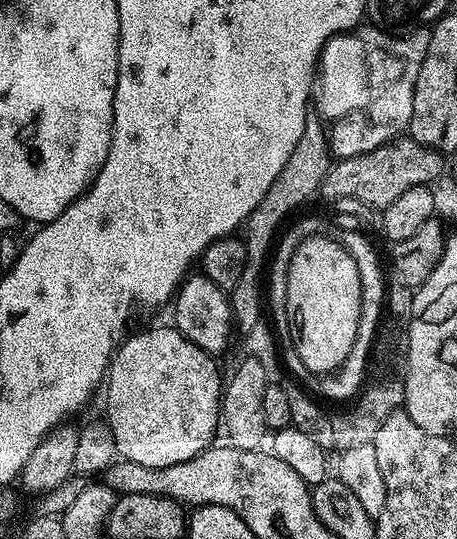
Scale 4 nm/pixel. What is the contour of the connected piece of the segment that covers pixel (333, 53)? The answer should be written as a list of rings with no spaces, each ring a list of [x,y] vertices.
[[[363,24],[347,33],[333,36],[324,46],[321,59],[318,61],[318,70],[314,73],[311,102],[319,113],[331,118],[340,118],[353,112],[365,112],[369,104],[373,104],[373,60],[369,60],[369,44],[365,44],[365,36],[374,32],[376,25]]]

